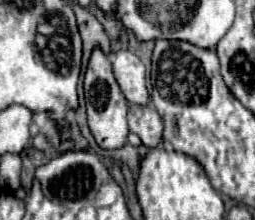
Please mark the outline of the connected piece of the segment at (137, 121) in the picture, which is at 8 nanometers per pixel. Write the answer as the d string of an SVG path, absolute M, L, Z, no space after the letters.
M131 104L127 120L129 120L129 130L135 132L143 140L143 146L155 148L161 142L163 122L161 122L157 110L153 110L151 106Z

